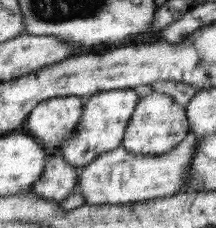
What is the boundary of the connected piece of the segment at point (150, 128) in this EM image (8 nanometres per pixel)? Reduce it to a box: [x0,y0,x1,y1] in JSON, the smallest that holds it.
[122,90,188,156]

